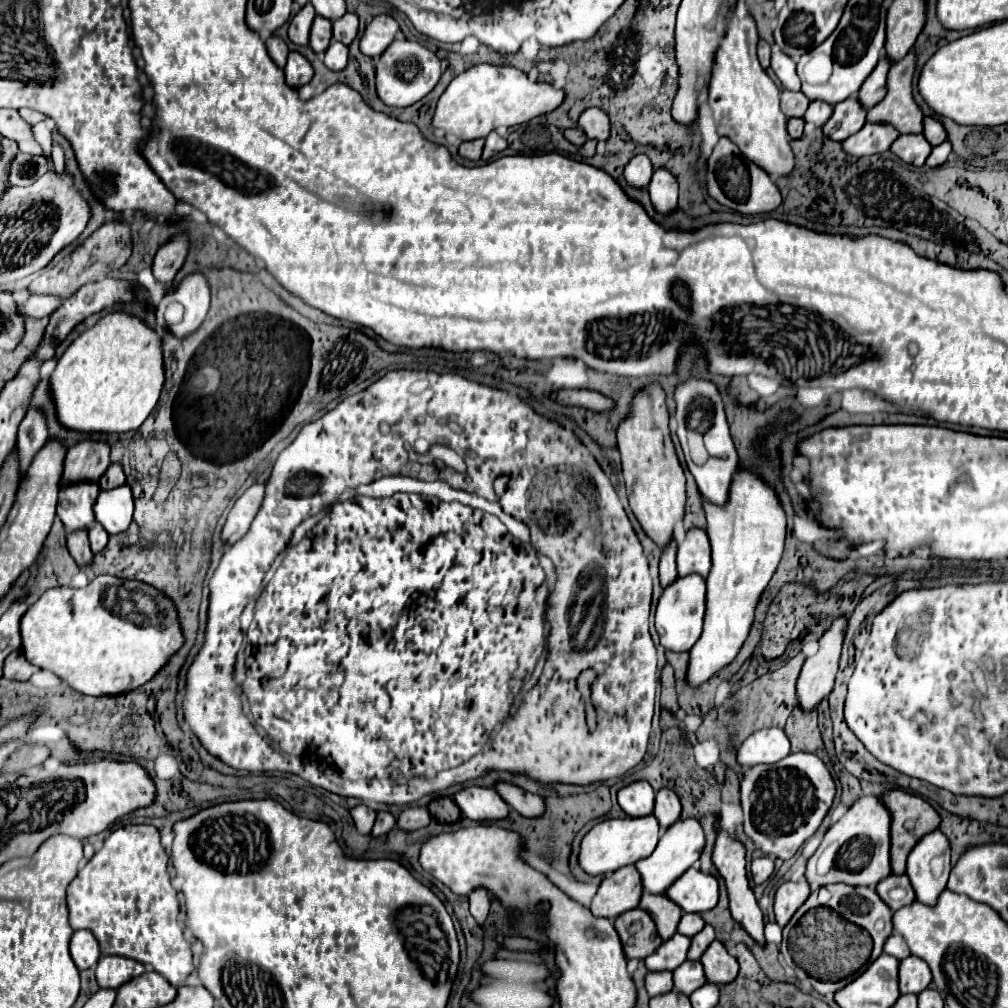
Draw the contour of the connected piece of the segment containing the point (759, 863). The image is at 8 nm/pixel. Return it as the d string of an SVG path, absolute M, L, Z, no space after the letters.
M762 856L762 858L756 858L752 862L752 880L754 884L764 884L774 872L774 862L768 858L768 856Z

